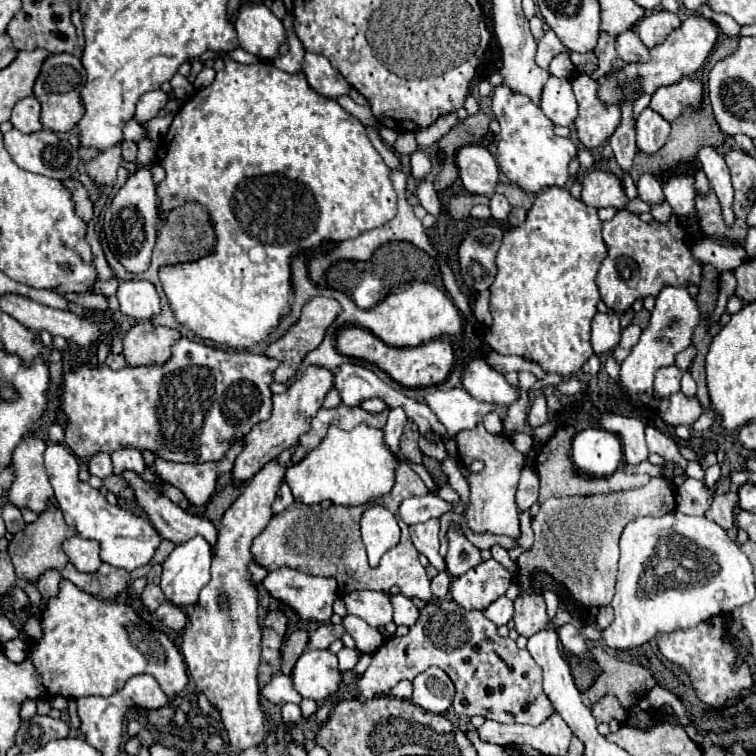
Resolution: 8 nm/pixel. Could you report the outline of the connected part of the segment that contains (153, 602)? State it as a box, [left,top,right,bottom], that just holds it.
[142,583,166,613]

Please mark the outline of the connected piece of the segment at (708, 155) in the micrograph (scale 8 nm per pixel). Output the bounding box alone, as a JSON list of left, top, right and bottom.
[696,145,734,225]

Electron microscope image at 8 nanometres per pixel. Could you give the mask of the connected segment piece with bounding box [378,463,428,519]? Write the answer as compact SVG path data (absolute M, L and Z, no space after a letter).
M400 463L398 471L396 471L396 485L394 485L394 489L388 495L380 497L378 503L382 507L388 507L394 513L394 517L398 519L398 515L396 515L398 513L398 505L406 497L414 497L414 495L428 495L428 489L426 489L424 481L418 477L418 473L412 471L410 465Z

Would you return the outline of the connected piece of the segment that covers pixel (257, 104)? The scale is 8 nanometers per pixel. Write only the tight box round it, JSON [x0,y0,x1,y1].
[156,51,396,349]

